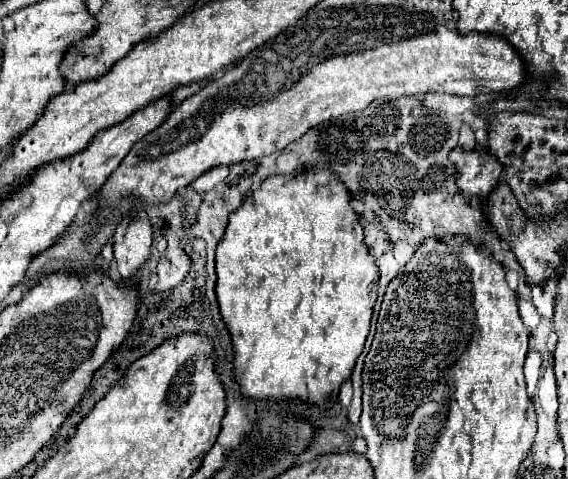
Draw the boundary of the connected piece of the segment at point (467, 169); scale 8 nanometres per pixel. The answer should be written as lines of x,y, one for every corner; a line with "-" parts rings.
479,148
471,152
451,150
449,160
457,166
457,186
463,196
473,196
477,202
485,202
489,192
499,184
503,166
491,156
483,154

